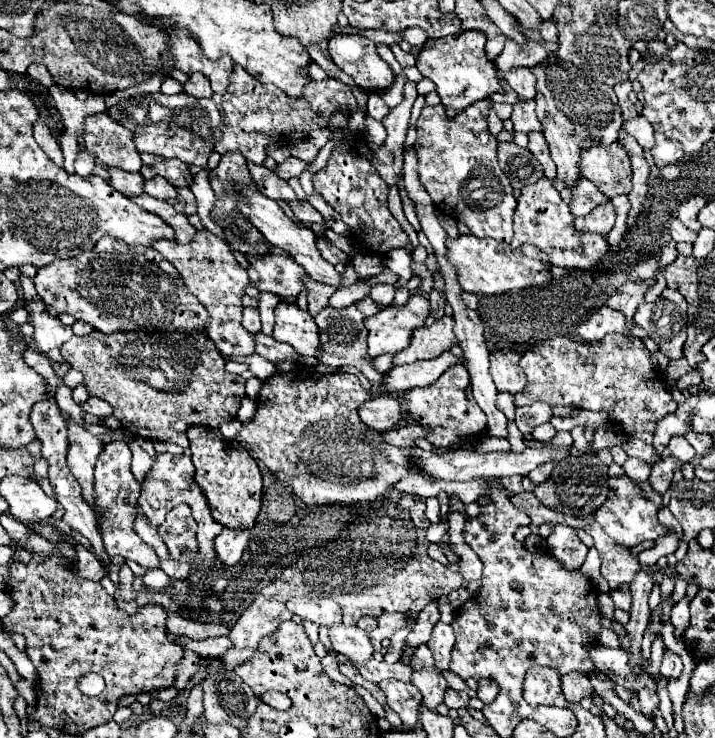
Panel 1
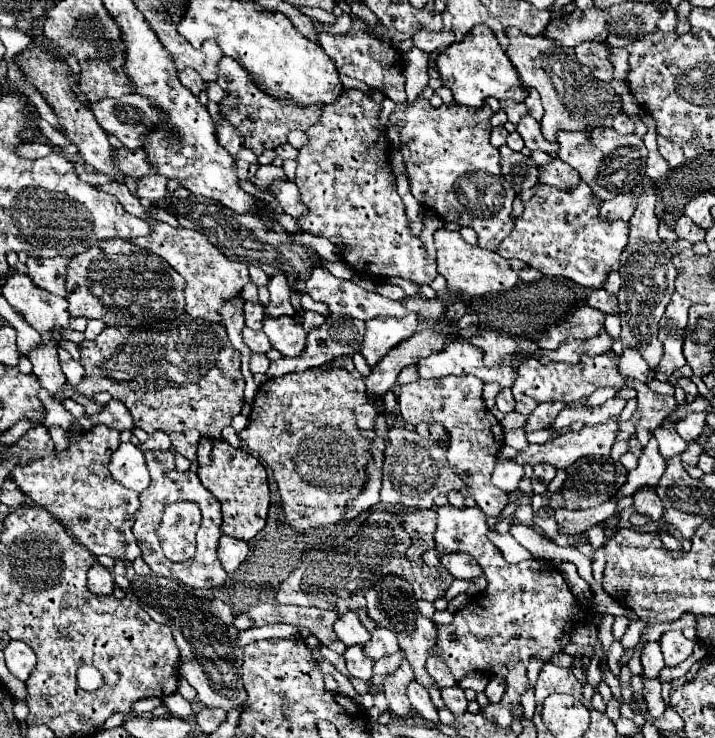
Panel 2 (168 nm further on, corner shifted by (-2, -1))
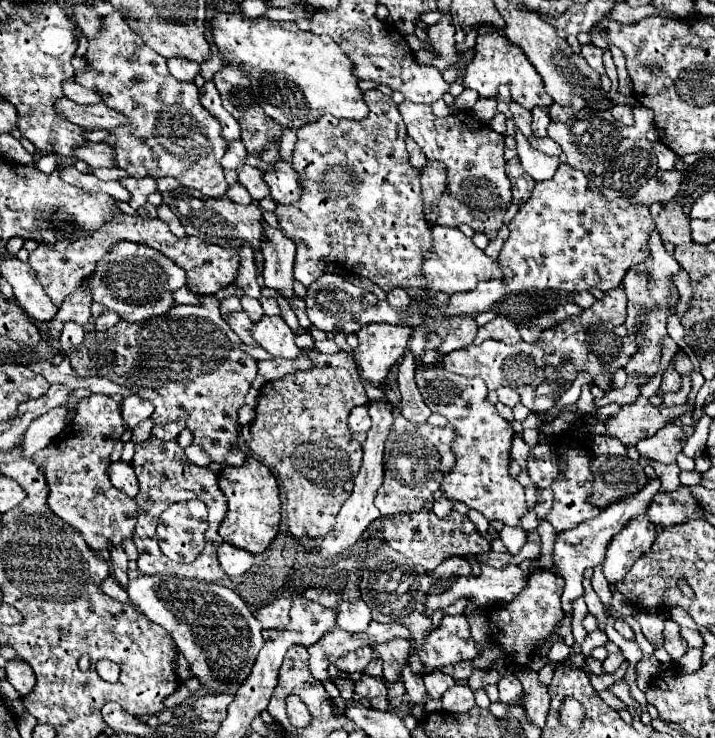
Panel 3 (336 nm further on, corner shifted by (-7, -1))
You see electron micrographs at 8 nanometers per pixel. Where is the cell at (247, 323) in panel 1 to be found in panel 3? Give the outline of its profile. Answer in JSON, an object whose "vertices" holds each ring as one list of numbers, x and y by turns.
{"vertices":[[243,295,243,297,241,297,241,305,243,305,243,311,245,311,245,313,255,321,255,323,265,315,265,311,263,311,259,299,253,299,253,297]]}

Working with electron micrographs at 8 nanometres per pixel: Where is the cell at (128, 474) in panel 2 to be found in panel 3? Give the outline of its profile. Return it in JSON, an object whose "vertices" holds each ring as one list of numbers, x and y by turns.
{"vertices":[[115,461,109,465,107,469,111,483,117,489,123,489,123,493,127,493,129,497,135,497,139,493,139,479,135,475,135,469,131,463,127,461]]}

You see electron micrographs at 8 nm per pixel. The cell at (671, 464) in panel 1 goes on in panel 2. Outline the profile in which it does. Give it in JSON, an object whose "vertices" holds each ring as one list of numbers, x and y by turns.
{"vertices":[[644,487,634,495,632,503,634,511,640,515,650,517,650,521,660,521,662,519,662,501,658,499,654,487]]}

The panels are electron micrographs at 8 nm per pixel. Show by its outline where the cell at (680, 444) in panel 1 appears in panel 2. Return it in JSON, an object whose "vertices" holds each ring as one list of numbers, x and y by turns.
{"vertices":[[656,427,656,429,652,431,652,437,656,437,660,455,662,455,666,461,668,461,670,457,674,457,674,455,680,455,680,453,686,449,686,445,688,445,674,429,666,429,666,427]]}

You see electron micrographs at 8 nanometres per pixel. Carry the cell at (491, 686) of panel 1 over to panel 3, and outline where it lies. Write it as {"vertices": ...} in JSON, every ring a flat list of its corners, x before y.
{"vertices":[[513,673,503,675,497,687,499,687,499,699,501,699,503,703,511,703,511,701,515,701,515,699,521,695,521,691,523,691,521,681,519,681]]}

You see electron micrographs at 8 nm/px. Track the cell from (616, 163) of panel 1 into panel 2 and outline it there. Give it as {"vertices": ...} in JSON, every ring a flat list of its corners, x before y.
{"vertices":[[592,127,586,131,558,131,558,157,572,165,602,201,620,193,630,193,646,177,648,149,636,135,620,135,612,127]]}

